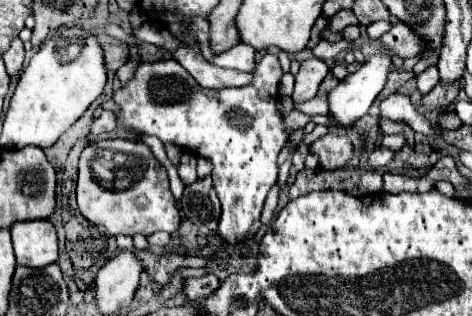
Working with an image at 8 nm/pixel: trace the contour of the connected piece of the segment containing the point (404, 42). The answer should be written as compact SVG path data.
M397 21L385 35L381 35L381 47L391 51L391 55L397 55L401 59L415 57L425 51L423 41L401 21Z

